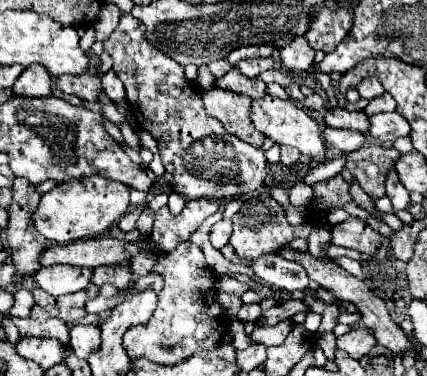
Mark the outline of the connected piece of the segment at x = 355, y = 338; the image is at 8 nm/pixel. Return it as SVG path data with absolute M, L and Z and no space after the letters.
M351 329L347 335L337 337L337 349L343 349L353 359L361 359L371 351L371 347L375 347L375 343L377 341L373 339L373 333L365 329Z

